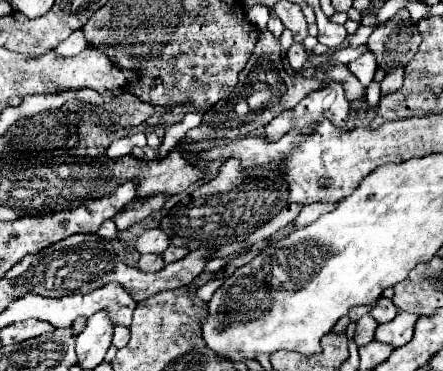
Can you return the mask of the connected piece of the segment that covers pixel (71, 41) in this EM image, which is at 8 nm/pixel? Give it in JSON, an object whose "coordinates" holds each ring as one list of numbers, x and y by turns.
{"coordinates":[[79,29,79,31,71,33,55,51,57,51,59,55,77,55,77,53,81,53,81,51,87,49,87,47,89,47,89,43,87,43,87,39,83,37,83,31]]}

